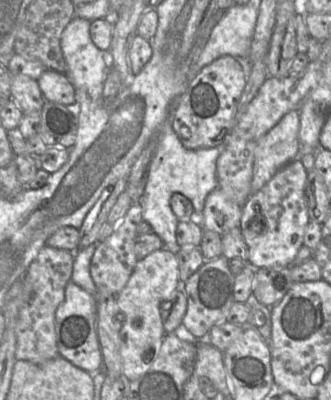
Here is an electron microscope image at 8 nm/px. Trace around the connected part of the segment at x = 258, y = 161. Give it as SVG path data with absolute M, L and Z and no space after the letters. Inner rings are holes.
M292 110L259 141L254 154L252 194L259 191L287 163L299 157L300 113Z

